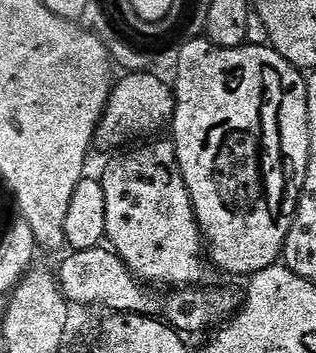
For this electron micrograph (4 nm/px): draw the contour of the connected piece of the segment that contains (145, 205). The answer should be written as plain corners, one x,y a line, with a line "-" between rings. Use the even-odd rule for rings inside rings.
159,139
150,140
150,145
145,145
142,149
130,148
113,155
118,157
111,158
105,174
100,174
103,199
107,201
105,235
112,251
121,257
130,272
142,282
152,283
154,286
197,287
204,282
201,280
205,277
205,265
207,269
201,228
197,225
189,192
177,169
177,153
173,149
172,140
155,140

